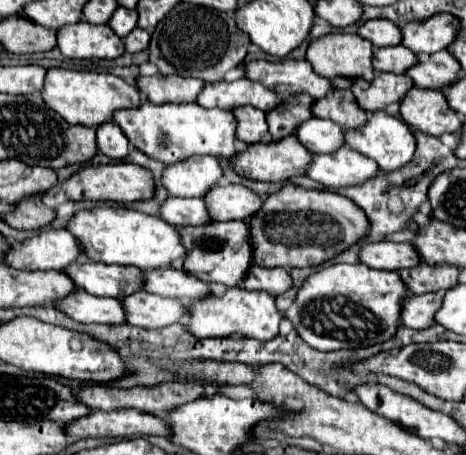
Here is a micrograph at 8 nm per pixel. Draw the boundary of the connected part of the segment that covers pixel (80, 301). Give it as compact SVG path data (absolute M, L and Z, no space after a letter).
M77 290L75 294L57 300L55 306L71 316L77 322L95 322L95 324L127 324L125 308L121 300L109 300L99 296L89 296L87 292Z

